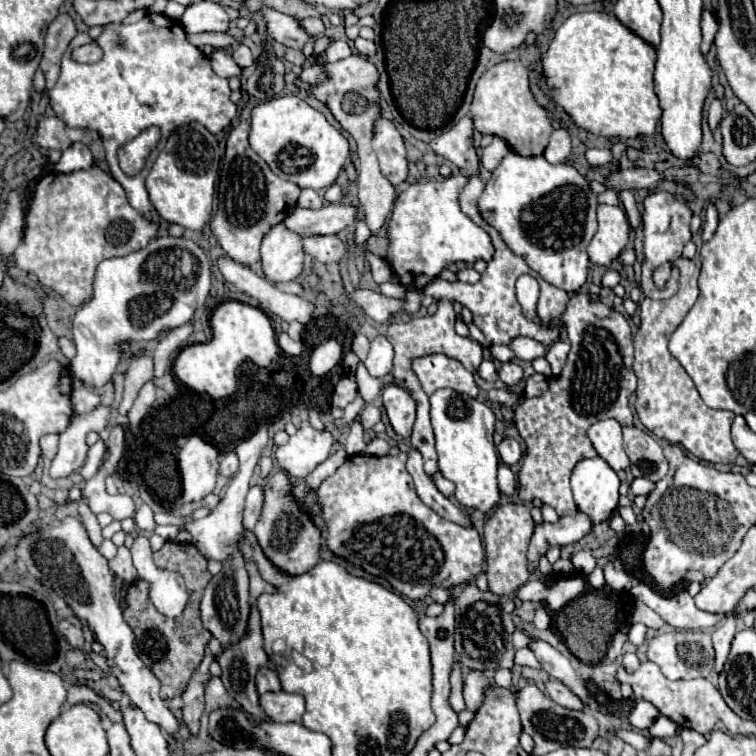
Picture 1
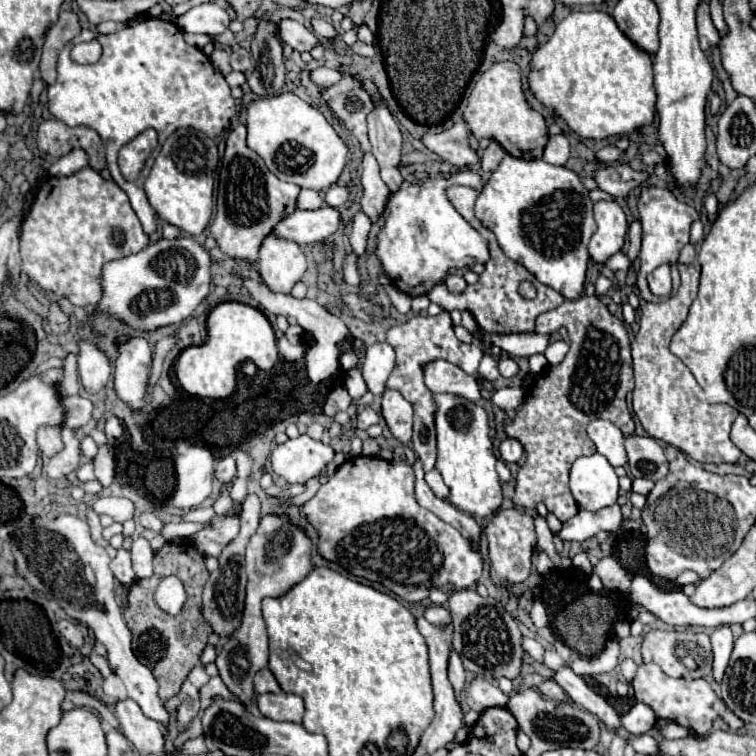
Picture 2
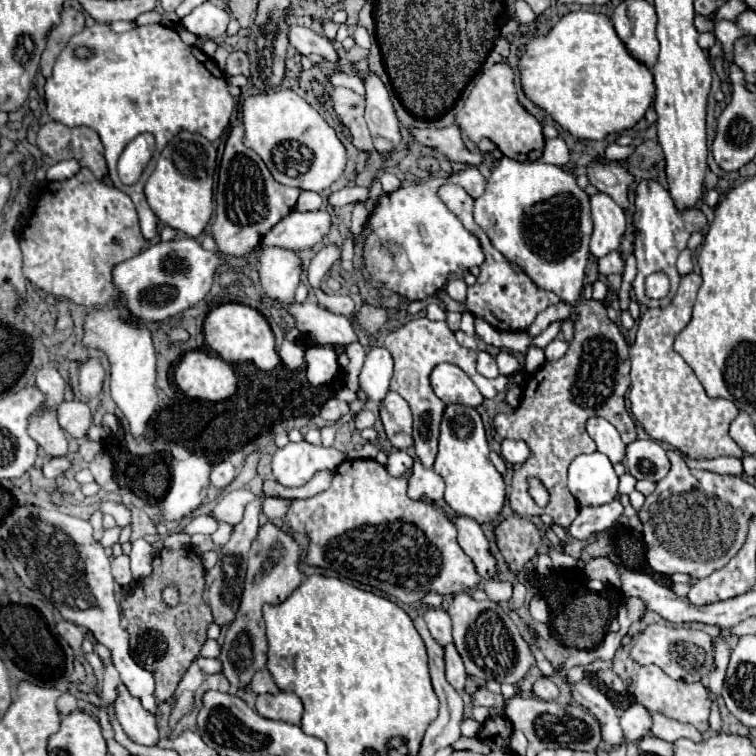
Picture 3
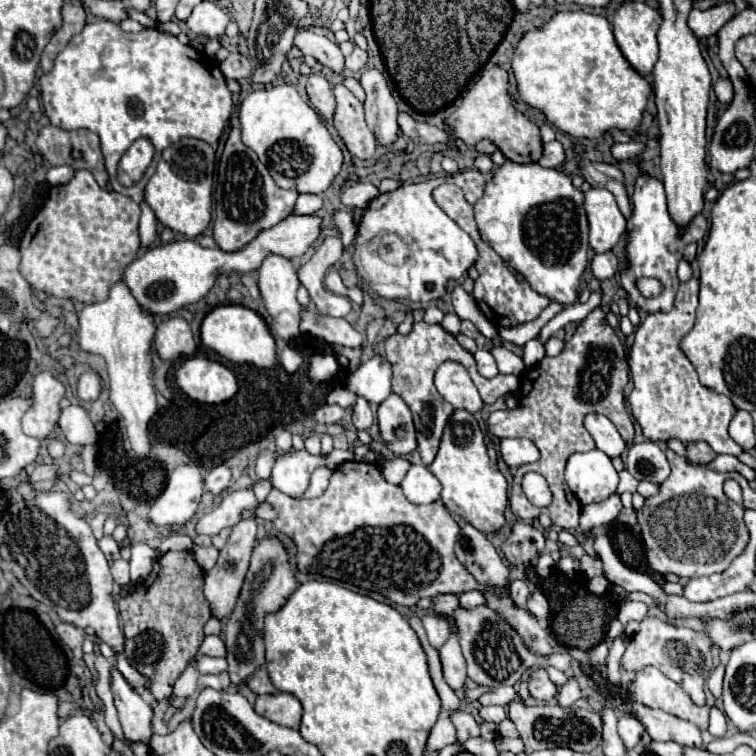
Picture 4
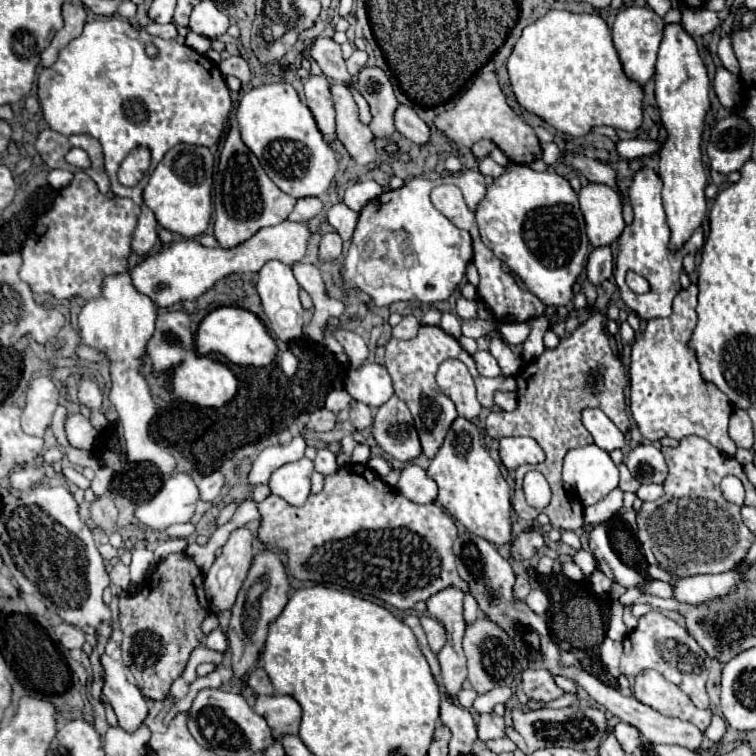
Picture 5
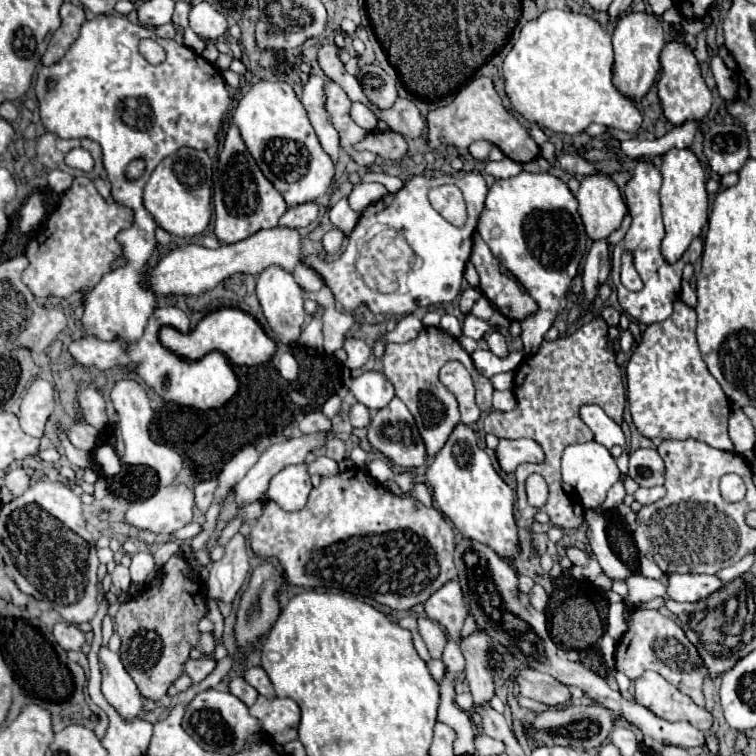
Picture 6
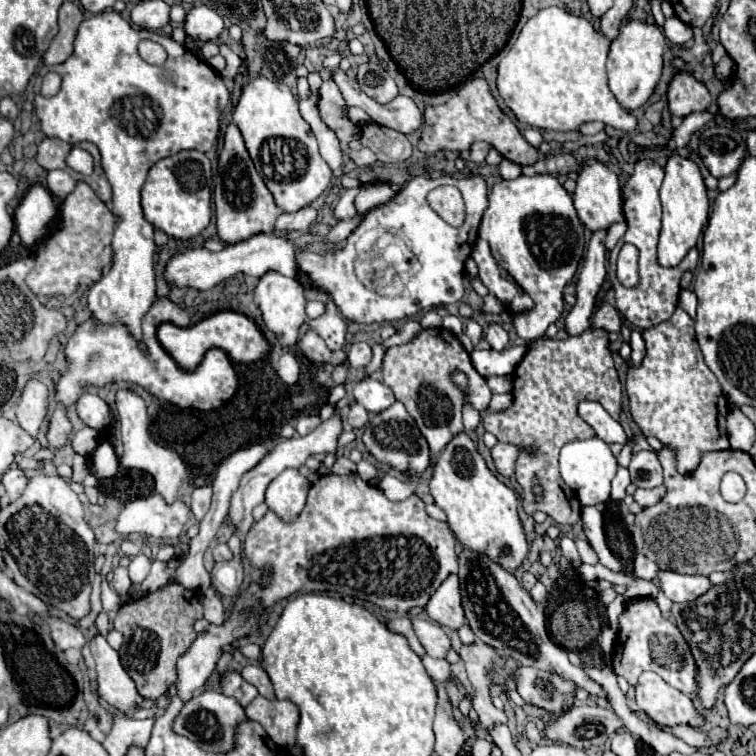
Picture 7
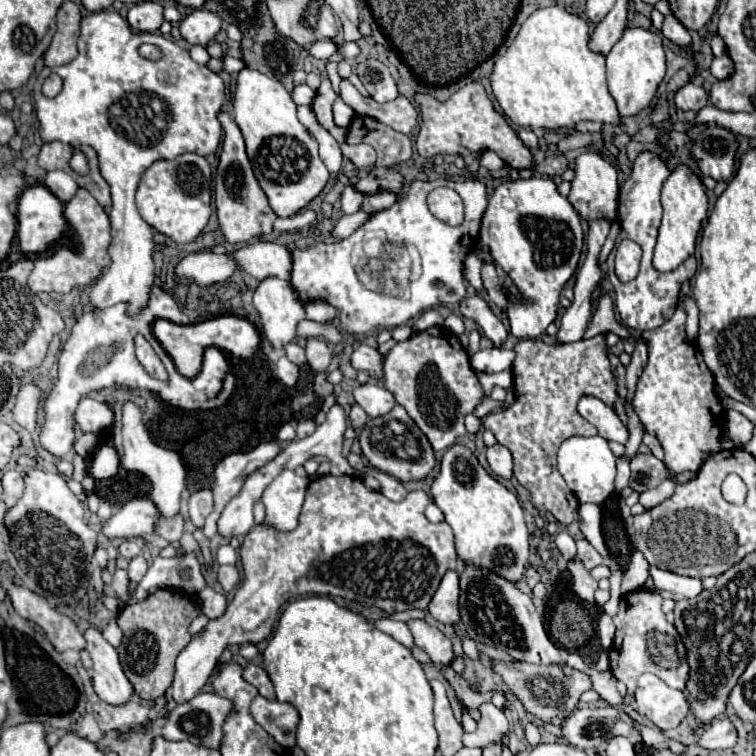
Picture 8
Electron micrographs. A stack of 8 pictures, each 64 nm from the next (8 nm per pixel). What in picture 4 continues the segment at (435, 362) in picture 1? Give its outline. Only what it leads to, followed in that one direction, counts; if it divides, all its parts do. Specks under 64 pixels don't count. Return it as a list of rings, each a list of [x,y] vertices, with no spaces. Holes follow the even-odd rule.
[[[444,362],[436,372],[434,384],[442,398],[446,398],[456,410],[468,410],[470,414],[476,414],[484,406],[470,374],[458,362]]]

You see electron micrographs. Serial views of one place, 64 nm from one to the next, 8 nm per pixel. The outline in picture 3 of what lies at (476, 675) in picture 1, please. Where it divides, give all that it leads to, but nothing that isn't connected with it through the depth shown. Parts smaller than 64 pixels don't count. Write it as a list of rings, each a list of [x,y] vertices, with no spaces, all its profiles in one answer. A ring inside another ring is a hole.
[[[478,688],[476,694],[472,696],[474,706],[496,706],[496,708],[504,708],[504,700],[500,694],[492,694],[486,688]]]

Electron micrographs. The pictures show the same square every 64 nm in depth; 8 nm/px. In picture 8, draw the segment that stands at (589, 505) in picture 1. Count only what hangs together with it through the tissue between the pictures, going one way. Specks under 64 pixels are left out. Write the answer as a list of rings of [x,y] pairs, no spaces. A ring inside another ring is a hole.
[[[572,436],[566,438],[558,450],[558,470],[564,476],[568,488],[576,494],[578,502],[602,504],[614,492],[616,456],[602,436]]]

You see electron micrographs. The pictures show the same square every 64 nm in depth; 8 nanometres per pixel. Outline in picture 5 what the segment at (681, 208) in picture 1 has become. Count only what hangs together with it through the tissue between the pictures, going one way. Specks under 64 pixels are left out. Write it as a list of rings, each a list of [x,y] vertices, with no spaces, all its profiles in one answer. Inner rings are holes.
[[[644,166],[634,174],[632,186],[628,188],[628,200],[630,200],[632,210],[634,210],[634,222],[624,228],[624,232],[618,240],[618,254],[616,254],[616,262],[614,262],[614,280],[620,288],[620,296],[622,296],[624,304],[642,320],[670,316],[672,300],[680,292],[678,278],[680,278],[680,272],[682,272],[682,260],[684,260],[686,254],[700,252],[700,248],[704,244],[702,228],[698,228],[682,250],[678,250],[678,252],[668,250],[670,230],[666,226],[666,214],[664,214],[664,208],[662,208],[660,192],[662,192],[662,180],[652,168]],[[626,270],[634,270],[636,274],[644,276],[650,284],[650,292],[634,294],[624,282]]]

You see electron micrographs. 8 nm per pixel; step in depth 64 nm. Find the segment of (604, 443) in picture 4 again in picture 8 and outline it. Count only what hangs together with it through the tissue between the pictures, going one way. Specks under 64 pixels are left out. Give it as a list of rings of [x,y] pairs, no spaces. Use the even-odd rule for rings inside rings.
[[[584,396],[578,402],[578,412],[582,418],[586,418],[590,424],[594,424],[598,428],[598,434],[606,440],[614,440],[620,444],[628,442],[628,428],[620,422],[620,418],[616,416],[616,412],[604,404],[600,398],[596,396]]]

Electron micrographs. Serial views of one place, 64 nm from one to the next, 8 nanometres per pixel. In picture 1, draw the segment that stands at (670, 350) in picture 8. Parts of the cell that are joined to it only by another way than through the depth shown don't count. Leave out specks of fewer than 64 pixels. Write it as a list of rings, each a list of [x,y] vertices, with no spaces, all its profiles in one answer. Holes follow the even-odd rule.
[[[678,258],[674,266],[680,270],[678,292],[670,300],[644,298],[640,304],[640,328],[634,334],[634,372],[638,378],[634,408],[640,416],[640,422],[656,438],[664,438],[670,444],[680,444],[684,450],[704,462],[730,464],[740,454],[730,438],[730,426],[736,414],[730,410],[708,408],[702,402],[692,378],[686,374],[682,364],[668,352],[670,334],[680,326],[680,322],[686,318],[688,310],[698,298],[700,274],[696,262],[686,258]]]

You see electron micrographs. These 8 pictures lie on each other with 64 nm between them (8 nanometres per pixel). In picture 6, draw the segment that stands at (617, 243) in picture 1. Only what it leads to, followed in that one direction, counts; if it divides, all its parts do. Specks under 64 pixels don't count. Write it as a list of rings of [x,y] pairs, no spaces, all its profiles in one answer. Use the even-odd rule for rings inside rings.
[[[604,172],[584,176],[576,192],[576,200],[578,214],[592,240],[608,238],[608,234],[620,226],[626,214],[626,204],[616,182]]]

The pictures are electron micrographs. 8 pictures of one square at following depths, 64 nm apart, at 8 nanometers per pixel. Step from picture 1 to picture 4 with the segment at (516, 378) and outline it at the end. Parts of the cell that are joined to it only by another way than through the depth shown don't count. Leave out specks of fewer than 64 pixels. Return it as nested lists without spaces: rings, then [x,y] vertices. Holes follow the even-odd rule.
[[[494,344],[494,348],[490,350],[492,356],[498,362],[498,370],[500,374],[516,374],[520,376],[524,372],[524,362],[520,356],[516,356],[510,348],[506,348],[504,344]]]

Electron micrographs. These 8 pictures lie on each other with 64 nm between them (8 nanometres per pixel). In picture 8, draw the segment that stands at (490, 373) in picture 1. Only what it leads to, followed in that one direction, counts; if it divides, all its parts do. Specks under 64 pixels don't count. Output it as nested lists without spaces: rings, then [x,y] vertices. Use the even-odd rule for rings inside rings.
[[[486,348],[470,358],[470,364],[478,372],[502,372],[510,370],[510,362],[514,362],[514,350],[506,348]]]

